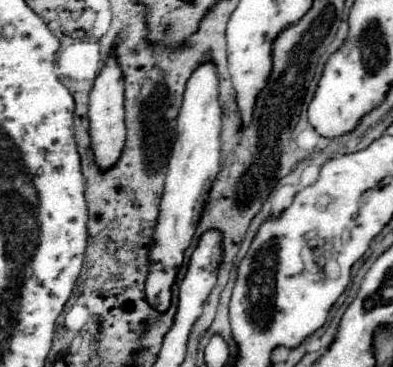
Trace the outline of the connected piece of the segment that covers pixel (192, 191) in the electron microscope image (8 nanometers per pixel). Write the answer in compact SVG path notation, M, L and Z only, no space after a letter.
M211 62L201 64L187 82L183 106L177 116L177 138L173 154L167 166L165 190L159 204L159 218L153 230L153 242L149 246L149 274L145 280L147 302L159 312L167 312L171 306L173 284L183 264L185 250L191 244L199 216L207 202L213 180L219 172L219 132L221 132L221 106L217 102L217 74Z

